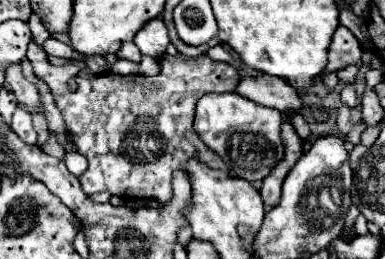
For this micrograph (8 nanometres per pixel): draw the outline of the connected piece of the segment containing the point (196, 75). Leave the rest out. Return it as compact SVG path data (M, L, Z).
M35 42L29 44L27 58L31 60L35 74L45 80L54 96L55 104L61 110L67 130L73 138L73 144L77 146L77 152L83 154L89 162L87 170L79 176L85 194L109 192L123 198L151 198L165 204L173 198L173 186L171 186L173 172L175 170L187 172L187 162L191 158L197 158L199 162L203 162L213 170L223 170L229 174L229 168L225 168L223 160L219 160L219 156L215 156L215 152L211 152L203 144L203 140L199 140L199 134L193 130L193 114L195 114L195 104L203 94L235 90L235 80L239 80L239 72L231 64L215 62L207 56L183 58L183 56L165 54L159 60L161 72L157 76L141 76L141 74L119 76L115 72L105 72L93 78L77 78L77 90L70 90L68 82L80 71L74 62L64 66L51 65L43 48L37 46Z

